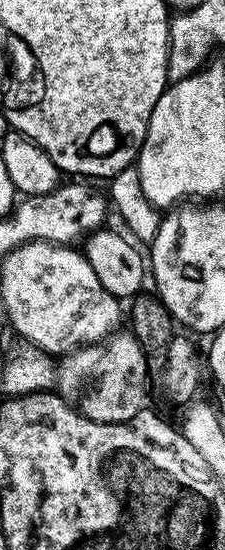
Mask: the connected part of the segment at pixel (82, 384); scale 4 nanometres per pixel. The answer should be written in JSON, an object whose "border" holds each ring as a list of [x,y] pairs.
{"border":[[[131,332],[109,333],[100,342],[63,355],[58,366],[58,386],[63,397],[95,422],[127,422],[145,409],[150,375],[146,356]]]}

